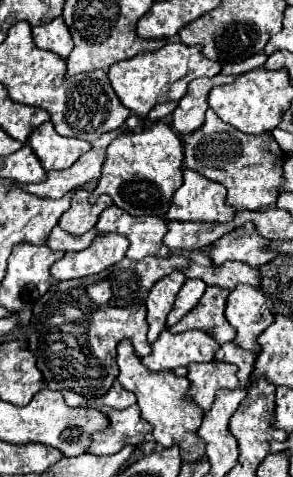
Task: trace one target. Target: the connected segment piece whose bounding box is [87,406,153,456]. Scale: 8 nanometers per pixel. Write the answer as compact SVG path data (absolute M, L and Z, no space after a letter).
M137 406L127 410L103 408L103 414L109 418L109 426L97 434L91 434L91 446L87 448L91 454L115 454L127 444L137 446L153 430L153 426L141 418Z

